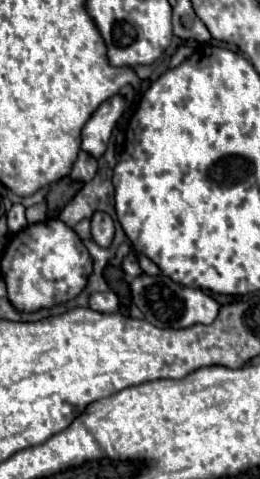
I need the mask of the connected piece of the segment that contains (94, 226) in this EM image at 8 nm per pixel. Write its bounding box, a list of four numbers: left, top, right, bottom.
[91,211,115,247]

